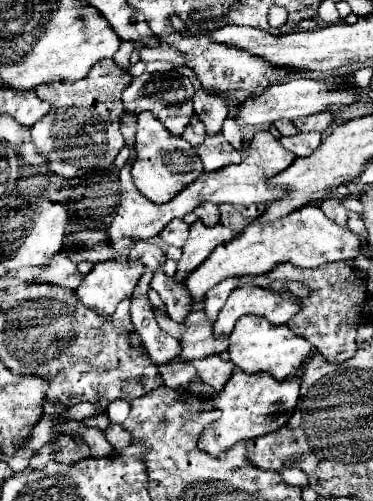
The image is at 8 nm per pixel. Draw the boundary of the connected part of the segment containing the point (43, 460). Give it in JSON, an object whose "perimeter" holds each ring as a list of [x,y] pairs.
{"perimeter":[[[64,434],[56,440],[56,444],[46,444],[36,456],[32,456],[30,468],[42,468],[50,460],[58,460],[58,462],[64,462],[64,464],[76,464],[76,462],[80,462],[88,456],[90,456],[88,444],[76,444],[72,440],[72,436]]]}

